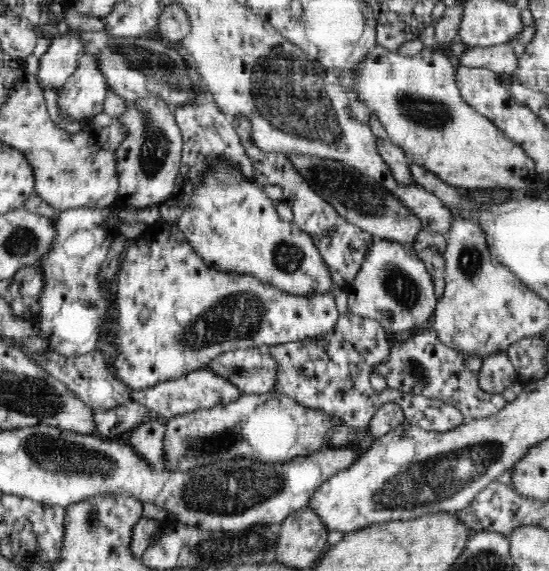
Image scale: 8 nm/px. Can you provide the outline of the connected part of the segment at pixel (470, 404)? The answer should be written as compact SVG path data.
M429 328L409 340L391 338L387 362L373 366L371 373L379 373L385 377L389 389L403 391L411 396L438 398L458 408L463 416L481 419L497 414L508 403L502 394L489 395L480 390L478 372L481 365L481 357L446 345L440 340L439 333Z

